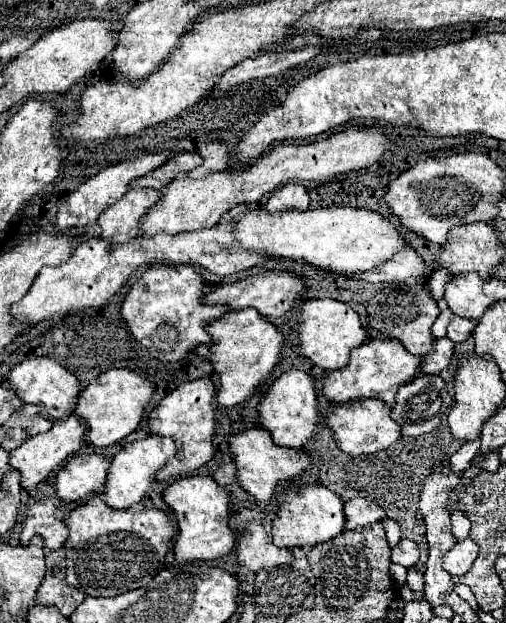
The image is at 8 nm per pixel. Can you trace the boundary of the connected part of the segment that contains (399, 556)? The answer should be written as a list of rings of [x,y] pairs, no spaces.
[[[400,539],[400,543],[392,549],[392,563],[400,563],[404,567],[416,565],[420,557],[420,549],[412,539]]]

